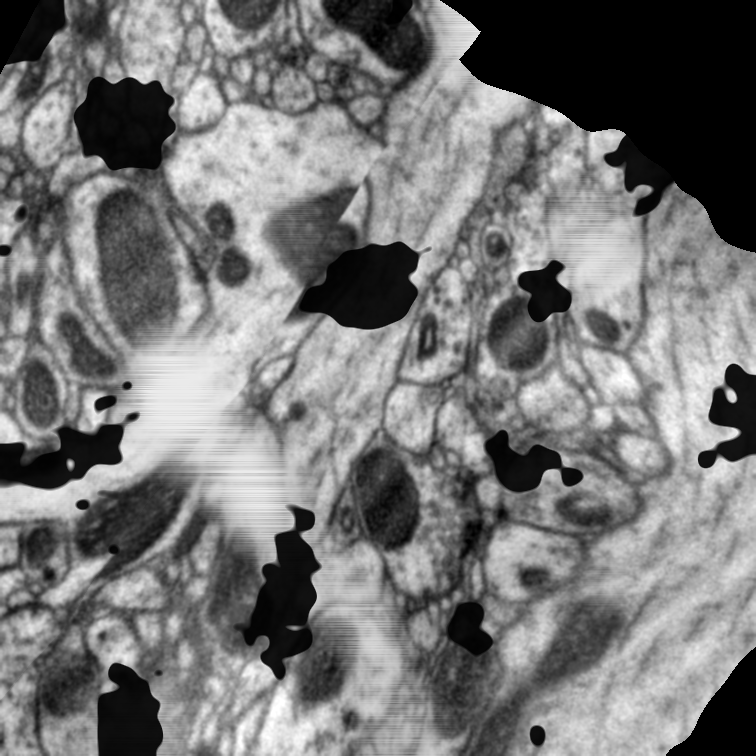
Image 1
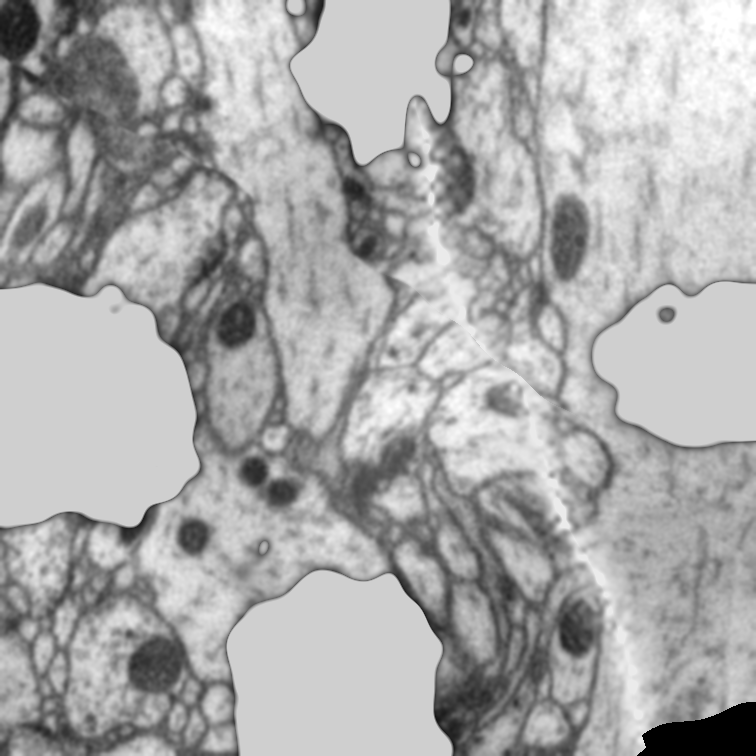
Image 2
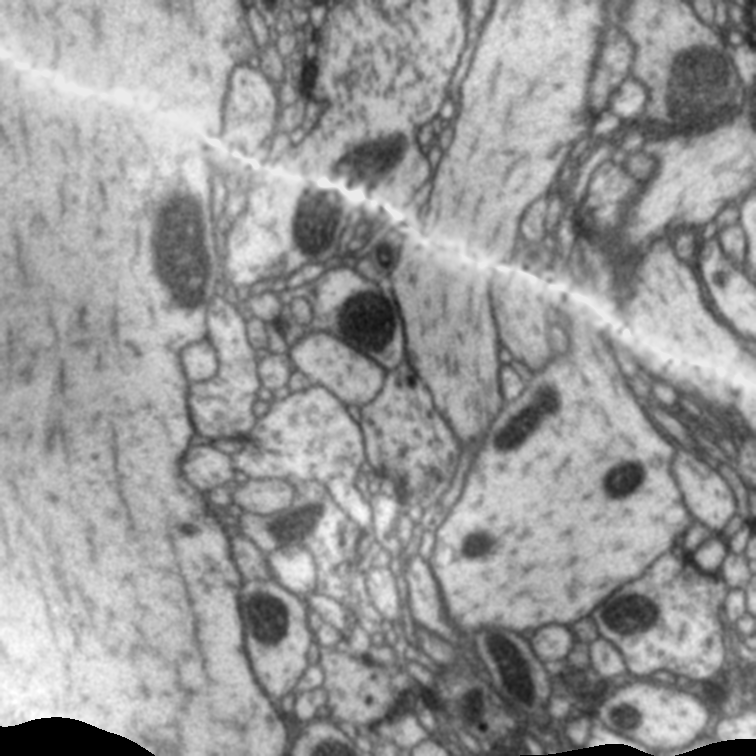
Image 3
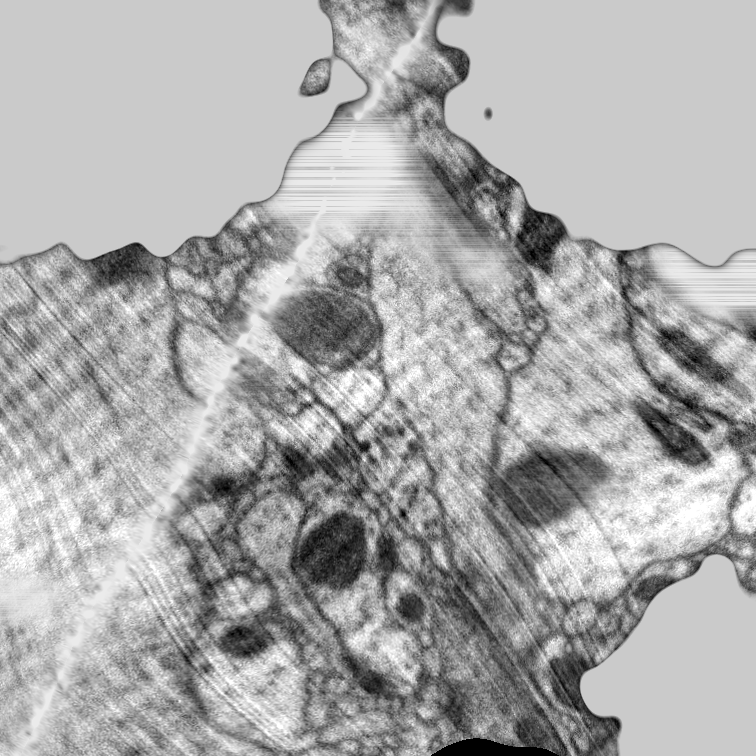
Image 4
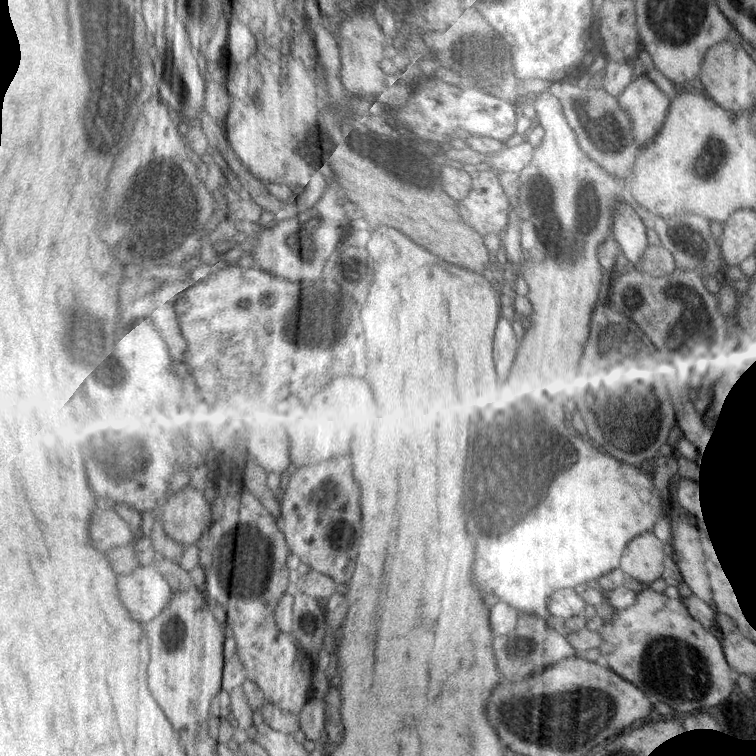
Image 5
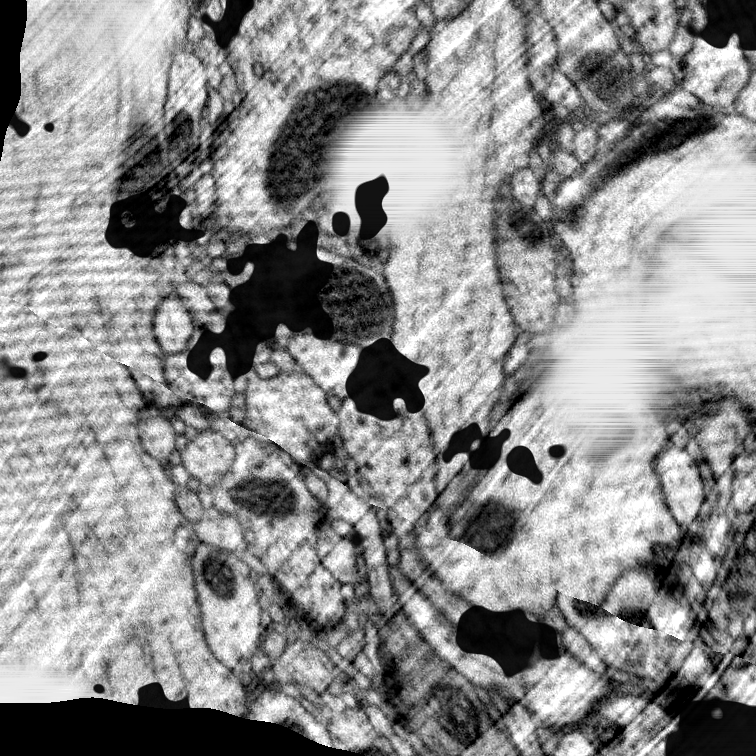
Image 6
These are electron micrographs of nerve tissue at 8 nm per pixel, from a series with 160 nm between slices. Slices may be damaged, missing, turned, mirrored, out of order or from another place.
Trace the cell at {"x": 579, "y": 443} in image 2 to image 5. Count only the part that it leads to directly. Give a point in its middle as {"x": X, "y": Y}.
{"x": 107, "y": 530}

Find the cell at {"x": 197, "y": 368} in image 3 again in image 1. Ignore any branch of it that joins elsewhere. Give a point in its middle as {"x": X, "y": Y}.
{"x": 529, "y": 559}

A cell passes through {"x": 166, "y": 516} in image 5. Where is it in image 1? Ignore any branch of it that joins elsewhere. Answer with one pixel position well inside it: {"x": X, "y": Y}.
{"x": 550, "y": 404}

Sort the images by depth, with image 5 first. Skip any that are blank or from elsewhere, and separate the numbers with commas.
5, 1, 4, 6, 3, 2

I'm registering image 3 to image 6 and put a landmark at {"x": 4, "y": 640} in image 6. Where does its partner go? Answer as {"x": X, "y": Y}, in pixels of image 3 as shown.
{"x": 1, "y": 656}

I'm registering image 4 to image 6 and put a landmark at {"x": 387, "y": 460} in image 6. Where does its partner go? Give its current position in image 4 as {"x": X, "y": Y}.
{"x": 397, "y": 460}

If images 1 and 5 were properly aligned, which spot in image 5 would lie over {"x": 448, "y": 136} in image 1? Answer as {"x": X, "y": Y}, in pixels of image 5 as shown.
{"x": 403, "y": 697}

